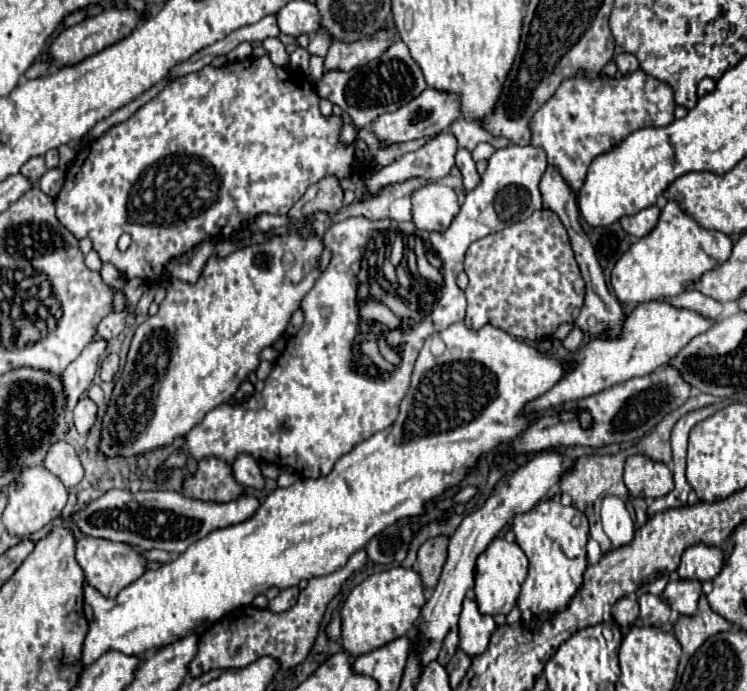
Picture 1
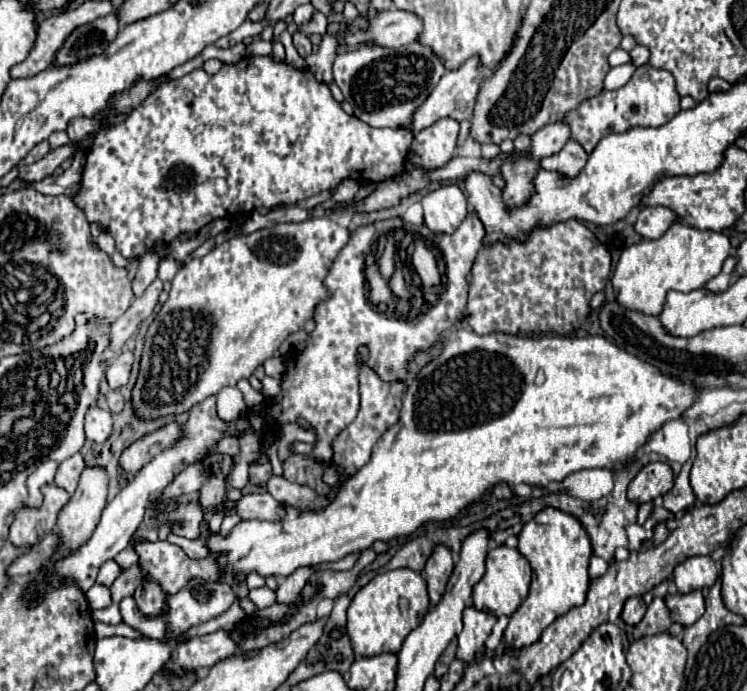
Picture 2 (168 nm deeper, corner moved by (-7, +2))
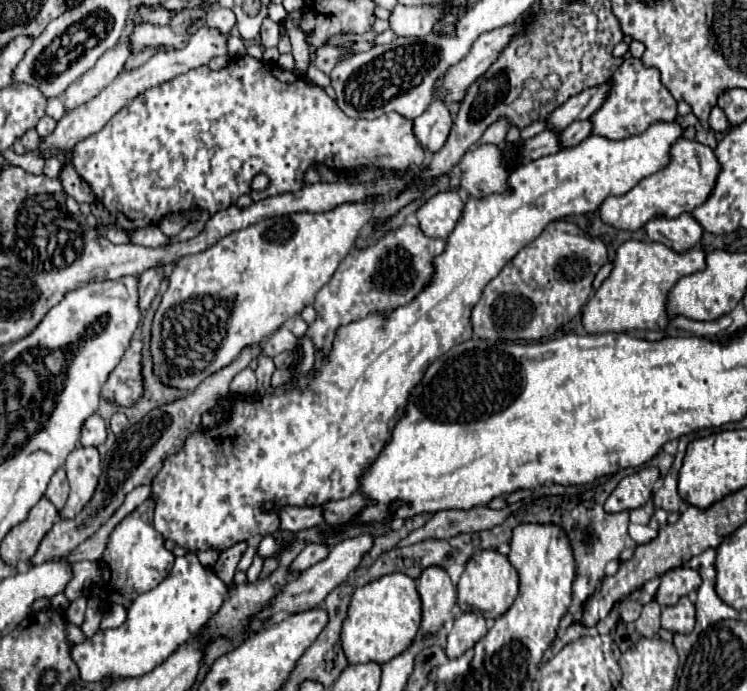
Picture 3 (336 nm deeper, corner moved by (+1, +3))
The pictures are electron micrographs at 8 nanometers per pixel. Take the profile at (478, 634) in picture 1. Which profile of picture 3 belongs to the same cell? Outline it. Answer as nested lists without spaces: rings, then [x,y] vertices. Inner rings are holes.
[[[479,612],[471,614],[461,614],[455,622],[453,628],[447,636],[447,658],[459,658],[463,652],[475,646],[477,640],[481,640],[487,632],[485,618]]]

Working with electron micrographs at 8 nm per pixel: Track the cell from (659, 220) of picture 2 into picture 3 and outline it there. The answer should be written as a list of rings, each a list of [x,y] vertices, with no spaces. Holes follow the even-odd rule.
[[[683,212],[673,220],[655,218],[647,222],[645,232],[653,242],[661,242],[675,252],[687,252],[689,248],[695,248],[703,236],[703,228],[687,212]]]

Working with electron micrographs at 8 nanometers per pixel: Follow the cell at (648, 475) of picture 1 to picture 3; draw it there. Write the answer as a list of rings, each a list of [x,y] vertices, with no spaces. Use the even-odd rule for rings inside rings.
[[[643,468],[635,474],[625,476],[605,502],[605,512],[621,512],[643,506],[651,498],[655,480],[659,478],[657,468]]]

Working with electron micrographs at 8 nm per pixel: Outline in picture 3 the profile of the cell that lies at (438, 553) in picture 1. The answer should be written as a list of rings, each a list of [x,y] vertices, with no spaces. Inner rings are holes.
[[[431,566],[419,576],[417,590],[423,600],[421,634],[437,634],[453,618],[451,608],[457,602],[455,586],[443,568]]]

